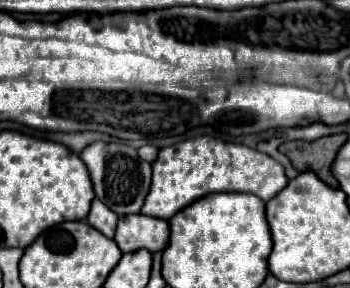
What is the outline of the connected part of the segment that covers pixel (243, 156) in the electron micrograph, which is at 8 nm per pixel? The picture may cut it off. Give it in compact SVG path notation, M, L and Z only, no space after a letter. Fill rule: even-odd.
M197 136L159 150L153 162L153 182L145 198L143 214L169 220L191 202L213 192L249 192L269 202L287 186L285 170L271 156L241 144L229 144L211 136Z

